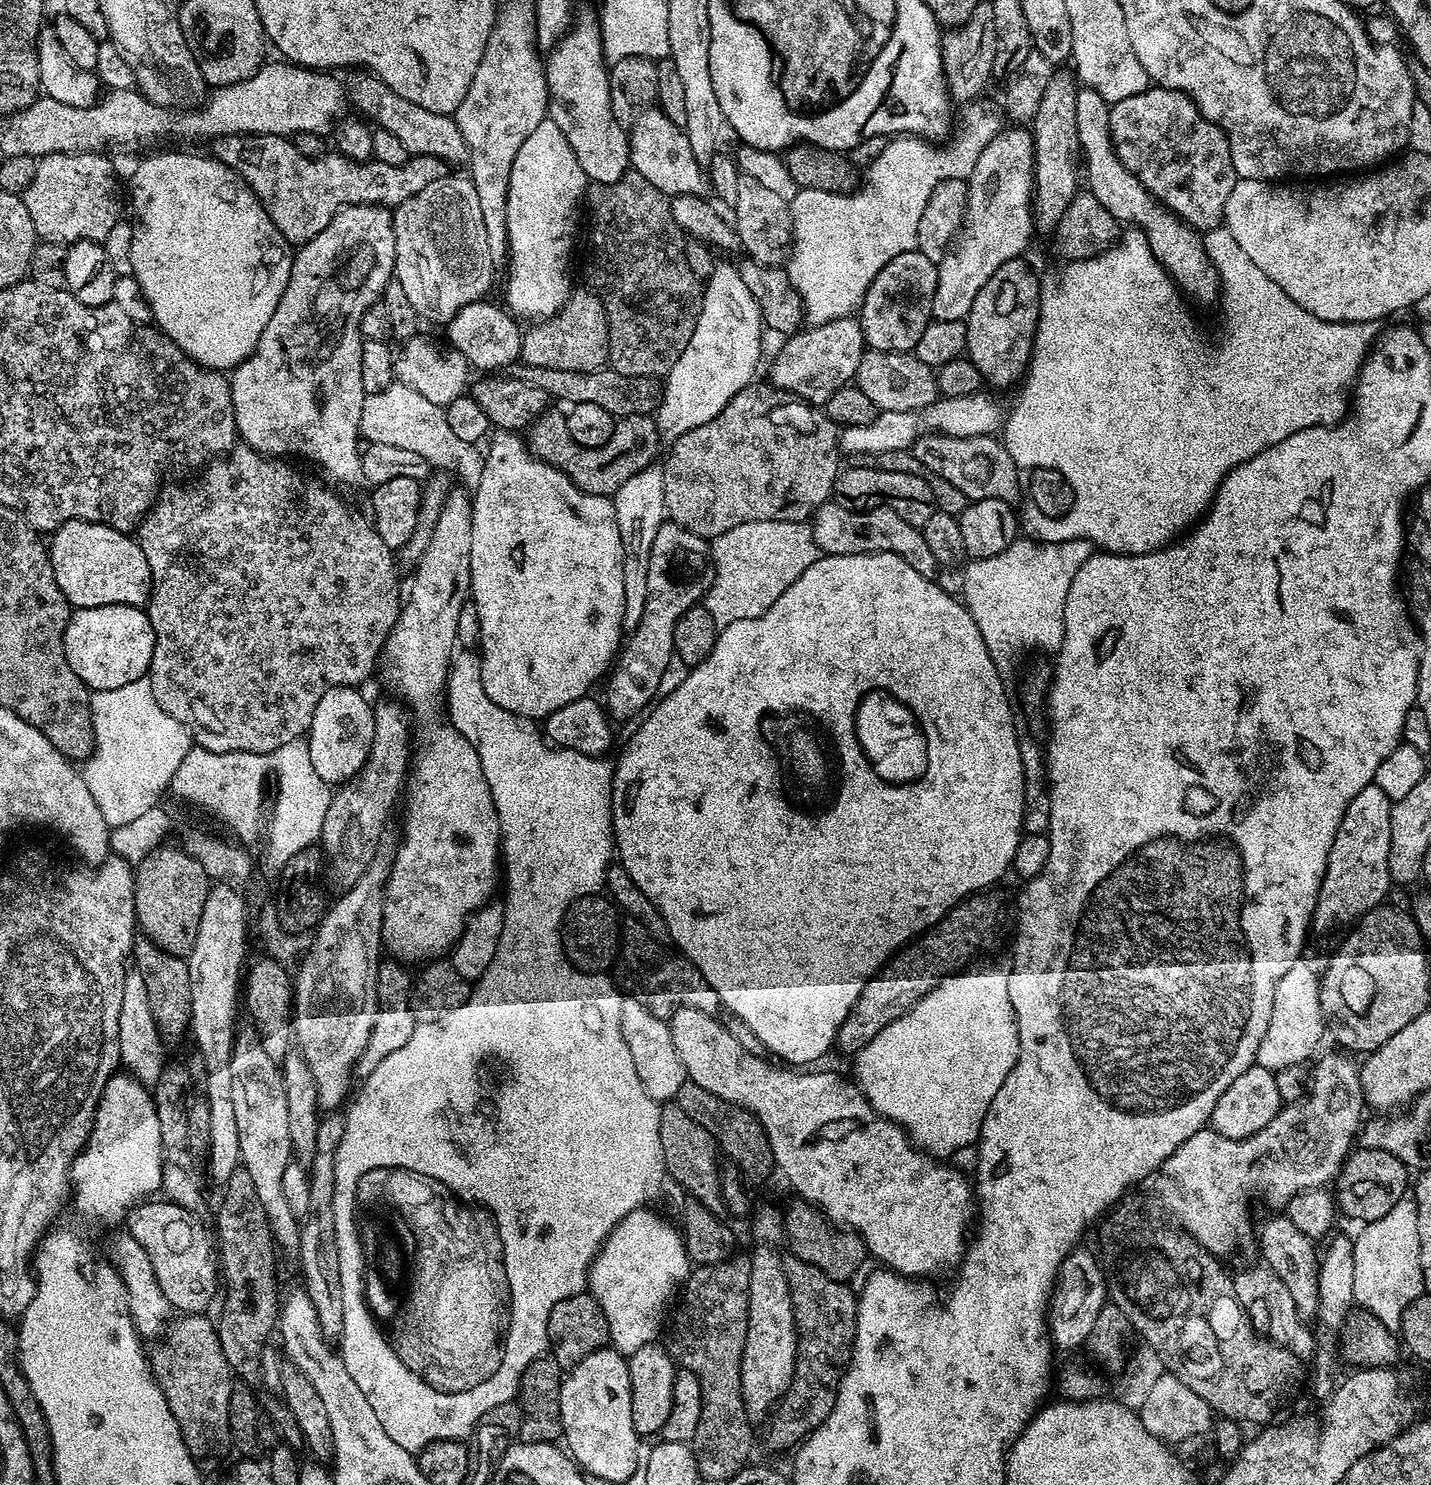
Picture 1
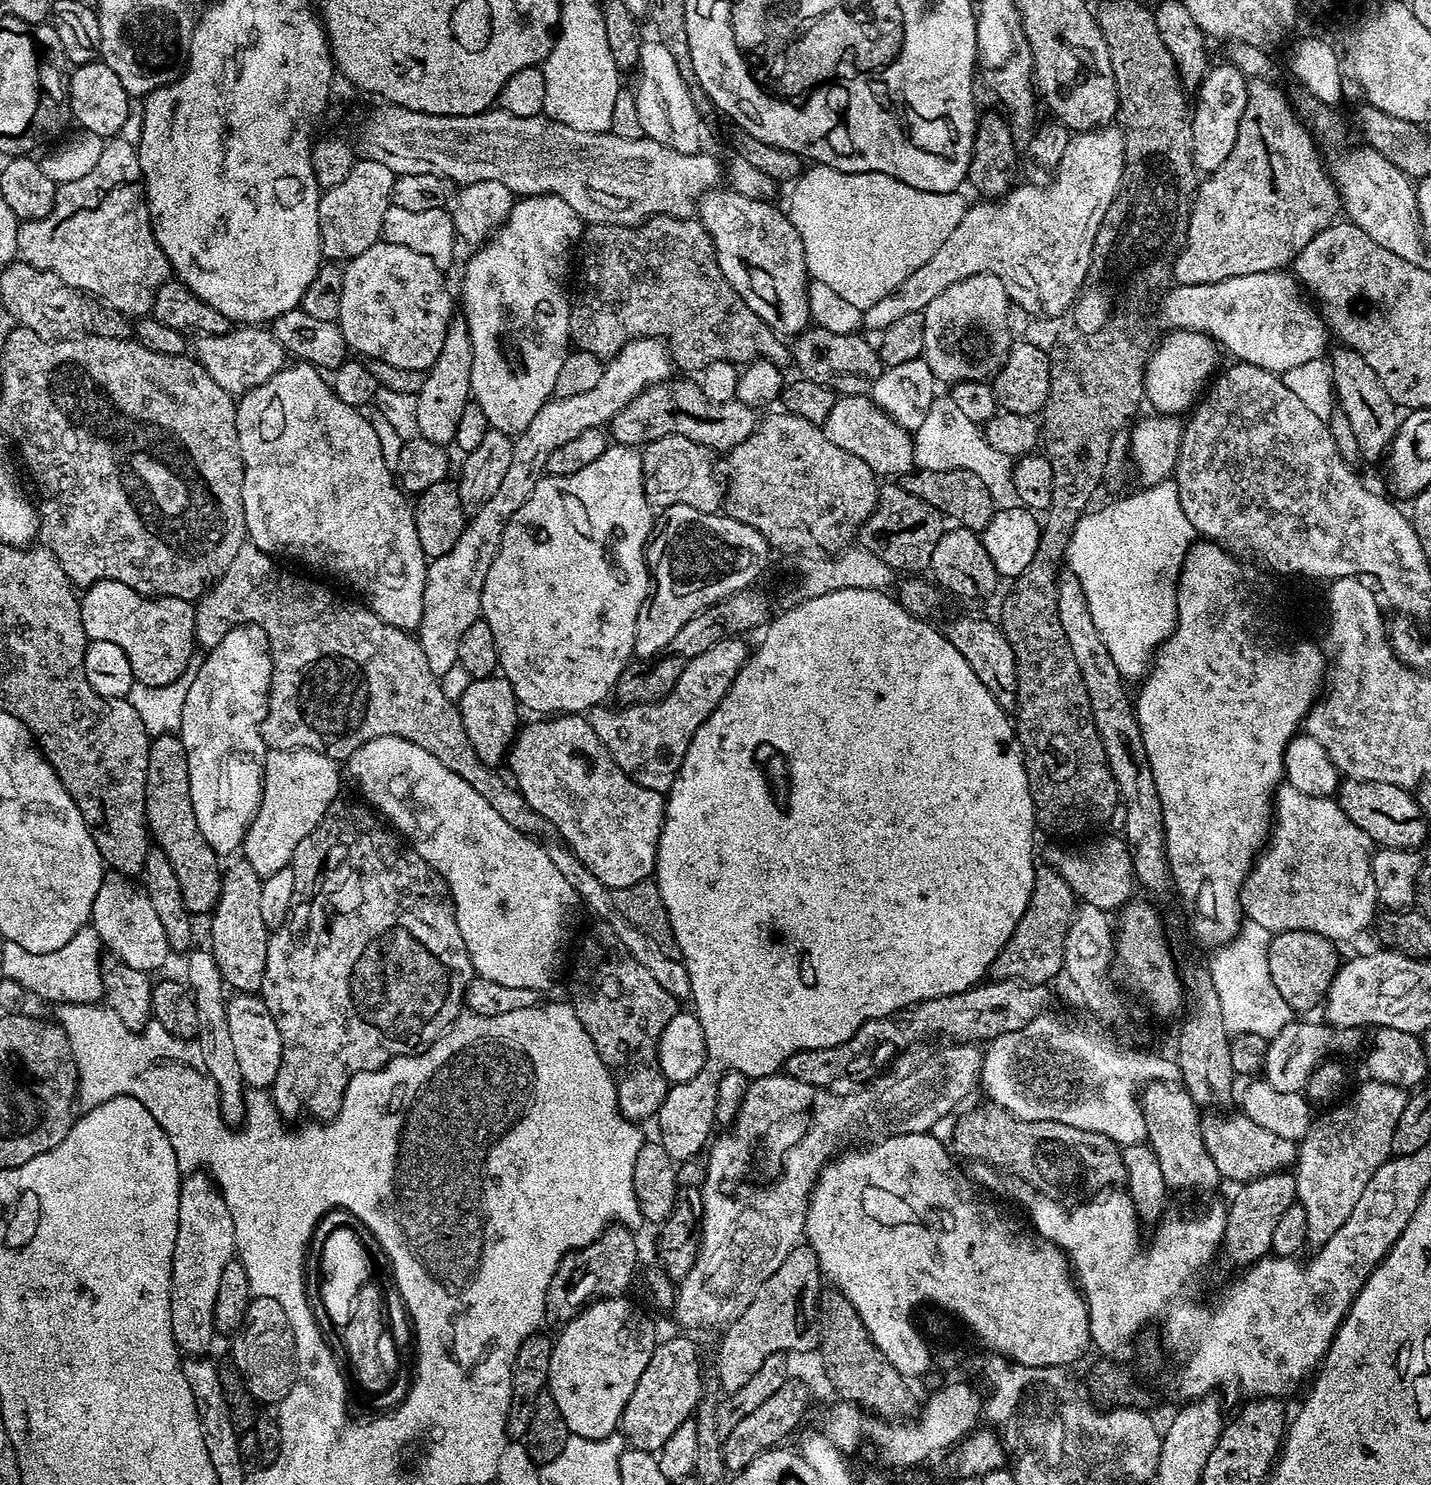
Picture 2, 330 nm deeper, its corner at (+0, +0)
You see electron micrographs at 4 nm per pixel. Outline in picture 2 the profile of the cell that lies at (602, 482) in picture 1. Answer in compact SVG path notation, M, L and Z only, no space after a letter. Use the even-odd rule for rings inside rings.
M667 436L643 445L640 457L644 475L644 493L653 509L694 506L703 512L721 511L726 488L721 477L720 480L716 477L717 457L711 448L698 442L690 442L690 438Z

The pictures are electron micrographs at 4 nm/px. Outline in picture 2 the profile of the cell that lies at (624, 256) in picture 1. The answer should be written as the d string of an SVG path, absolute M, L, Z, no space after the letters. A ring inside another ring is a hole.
M652 216L649 220L642 221L641 224L631 224L629 228L623 228L617 224L589 224L584 230L582 248L583 244L584 265L580 268L580 293L576 297L574 295L571 297L568 313L568 334L571 343L579 351L589 352L597 356L602 362L608 362L616 357L622 350L622 346L626 346L630 341L655 338L664 341L673 365L679 371L681 368L684 371L681 373L684 374L699 373L710 362L718 362L719 360L725 360L737 366L747 366L755 360L768 360L779 366L789 363L789 345L777 336L770 326L766 326L766 322L762 322L762 318L758 318L758 314L754 314L754 310L750 310L750 306L746 306L746 302L742 302L742 298L732 289L730 282L726 282L726 278L716 261L716 251L712 245L710 234L700 225L699 219L679 216Z

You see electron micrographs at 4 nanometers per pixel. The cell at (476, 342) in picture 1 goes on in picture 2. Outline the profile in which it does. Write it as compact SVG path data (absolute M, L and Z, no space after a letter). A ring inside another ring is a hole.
M381 238L377 244L370 246L370 250L362 250L362 254L358 254L358 258L347 261L343 265L342 271L344 273L342 278L342 300L338 302L336 323L339 324L342 338L348 343L349 349L360 358L386 362L390 366L398 366L402 370L427 372L428 367L438 358L438 353L442 350L442 342L446 342L446 330L454 318L454 312L452 312L452 296L454 300L454 292L448 289L448 284L444 281L445 273L441 268L434 266L434 262L430 262L430 258L426 258L426 254L417 254L416 251L410 250L410 246L398 246L394 242Z

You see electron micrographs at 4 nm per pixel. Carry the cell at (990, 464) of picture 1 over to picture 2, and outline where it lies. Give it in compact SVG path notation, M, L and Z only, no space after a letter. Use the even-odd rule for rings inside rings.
M837 395L834 410L824 419L826 438L834 442L846 454L854 454L854 458L862 458L870 470L874 470L880 478L903 478L913 471L916 463L914 454L914 436L902 426L898 426L885 412L872 401L871 395L842 396Z

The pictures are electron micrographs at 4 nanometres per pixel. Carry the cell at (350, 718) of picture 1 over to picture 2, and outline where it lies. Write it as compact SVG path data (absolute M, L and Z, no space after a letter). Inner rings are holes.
M397 736L374 738L370 742L358 746L358 750L354 750L354 754L348 756L346 767L348 767L349 774L352 775L353 782L360 787L361 794L359 793L359 795L446 882L448 892L452 895L452 902L456 905L458 930L462 934L462 942L466 942L466 950L472 963L473 973L481 980L498 982L501 986L533 988L539 993L543 993L544 988L550 987L555 982L560 967L564 964L564 947L568 944L568 919L576 912L578 897L574 886L570 886L570 882L566 882L566 878L562 878L562 874L558 874L558 866L554 866L554 862L548 857L547 849L539 848L536 845L537 841L528 833L514 830L514 826L510 826L510 822L503 820L498 815L498 810L494 810L494 806L490 806L490 802L486 802L486 798L482 798L482 794L478 794L478 790L474 790L474 786L470 786L470 782L458 778L458 774L454 774L452 770L446 770L446 766L442 766L442 762L438 762L438 758L434 758L434 754L430 754L428 750L422 750L422 746L414 746L414 742L410 742L406 738Z

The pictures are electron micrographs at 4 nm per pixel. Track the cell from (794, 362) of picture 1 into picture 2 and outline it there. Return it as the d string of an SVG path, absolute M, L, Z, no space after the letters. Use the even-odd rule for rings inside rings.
M1101 126L1095 131L1076 132L1069 135L1066 142L1066 150L1062 154L1062 162L1058 162L1056 173L1047 184L1041 186L1031 182L1017 183L1004 197L997 199L995 202L976 202L973 206L965 207L962 222L958 222L958 226L954 226L954 231L947 236L946 242L942 242L942 246L938 246L930 262L926 262L922 266L918 266L918 270L914 270L914 274L910 274L910 278L906 278L906 282L902 282L893 292L886 294L886 298L882 298L879 302L874 302L874 306L863 309L864 322L863 327L869 328L873 334L885 332L890 326L894 326L894 322L898 322L898 318L906 318L906 314L914 314L915 312L923 312L926 306L930 306L930 302L934 302L934 298L938 298L938 294L942 294L942 290L950 290L950 286L954 286L958 282L962 282L962 278L970 278L974 274L994 274L994 278L998 278L1002 282L1002 286L1006 286L1009 301L1013 305L1016 304L1024 312L1029 312L1032 316L1060 316L1069 311L1072 305L1076 303L1076 297L1080 294L1080 288L1084 284L1086 278L1086 270L1090 266L1090 258L1094 250L1094 238L1098 238L1098 226L1102 226L1102 218L1106 218L1106 210L1110 210L1110 202L1114 202L1116 191L1120 185L1122 178L1122 170L1124 169L1124 133L1116 126Z

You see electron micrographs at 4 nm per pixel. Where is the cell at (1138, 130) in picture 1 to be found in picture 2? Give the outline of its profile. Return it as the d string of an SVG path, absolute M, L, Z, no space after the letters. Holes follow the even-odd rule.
M1230 62L1224 64L1213 63L1205 74L1200 87L1194 93L1194 107L1191 109L1192 117L1192 163L1201 173L1207 174L1218 170L1226 158L1232 156L1234 138L1238 138L1238 122L1242 122L1242 110L1246 110L1248 101L1248 85L1250 81L1242 74L1242 70L1233 67Z

